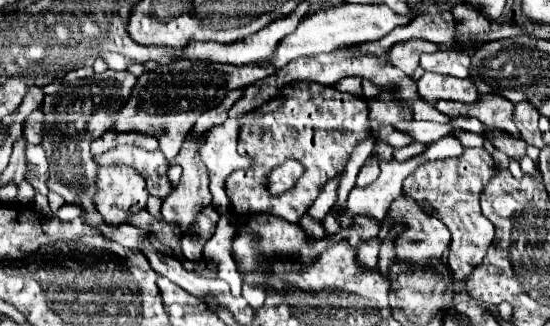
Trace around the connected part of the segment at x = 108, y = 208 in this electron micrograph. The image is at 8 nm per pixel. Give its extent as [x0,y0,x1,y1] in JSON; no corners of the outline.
[97,166,149,228]

